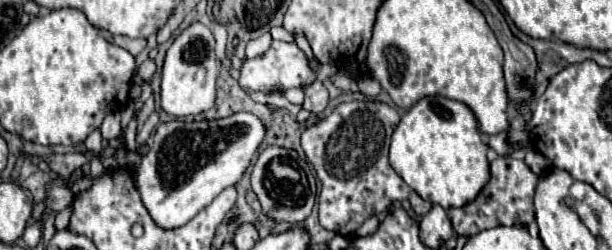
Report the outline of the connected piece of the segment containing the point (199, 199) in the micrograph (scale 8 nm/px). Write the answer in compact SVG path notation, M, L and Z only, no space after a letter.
M252 113L218 121L170 121L156 129L154 145L134 173L140 199L160 229L176 229L196 217L222 189L238 183L264 139L264 125Z

